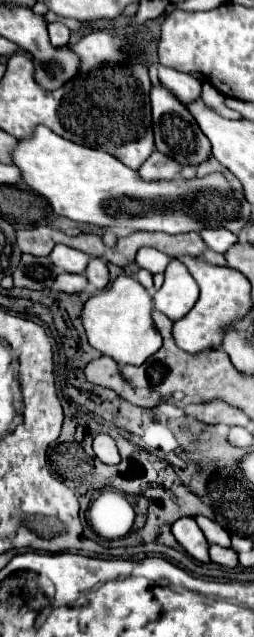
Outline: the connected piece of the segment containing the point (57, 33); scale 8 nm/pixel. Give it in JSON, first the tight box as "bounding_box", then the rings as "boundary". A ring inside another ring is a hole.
{"bounding_box":[49,22,69,48],"boundary":[[[59,22],[49,24],[49,40],[51,40],[51,44],[53,44],[55,48],[65,46],[67,40],[69,40],[69,28],[63,26],[63,24],[59,24]]]}

